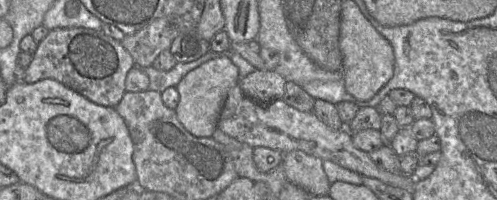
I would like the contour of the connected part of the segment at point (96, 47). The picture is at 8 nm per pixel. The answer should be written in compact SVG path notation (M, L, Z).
M54 29L38 43L31 64L25 69L24 82L33 84L53 79L95 104L115 108L126 92L126 76L134 66L131 55L122 44L104 35L101 29Z

